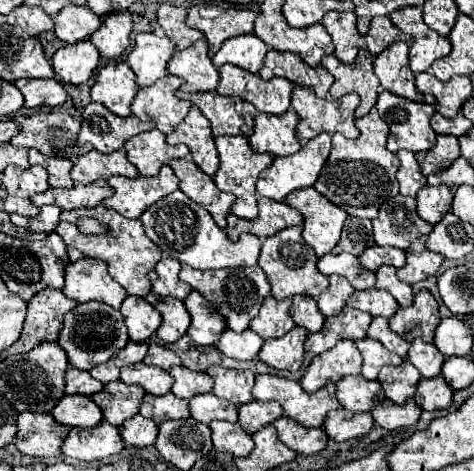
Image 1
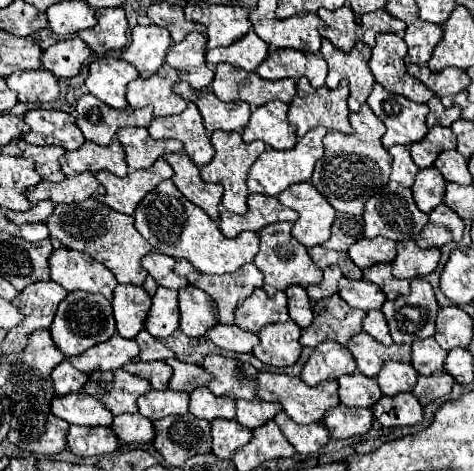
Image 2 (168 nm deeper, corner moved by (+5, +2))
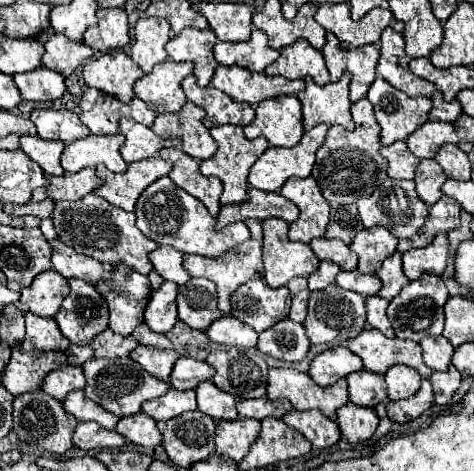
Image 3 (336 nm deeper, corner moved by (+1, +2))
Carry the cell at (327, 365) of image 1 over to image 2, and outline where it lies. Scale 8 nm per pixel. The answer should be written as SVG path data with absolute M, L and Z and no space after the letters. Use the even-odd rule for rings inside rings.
M325 342L309 356L301 378L307 386L317 386L319 382L337 380L339 376L353 372L357 372L357 366L351 352L337 342Z

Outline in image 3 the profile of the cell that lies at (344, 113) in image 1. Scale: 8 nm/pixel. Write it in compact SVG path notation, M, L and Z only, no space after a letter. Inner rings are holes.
M345 72L339 82L329 82L325 86L317 86L311 78L305 78L305 90L297 94L303 106L305 130L315 128L317 124L339 124L347 130L355 130L355 122L349 112L349 82L349 72Z

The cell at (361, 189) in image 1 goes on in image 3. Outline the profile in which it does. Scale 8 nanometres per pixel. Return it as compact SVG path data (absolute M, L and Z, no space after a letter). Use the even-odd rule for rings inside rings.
M367 98L355 102L351 106L353 120L357 128L353 132L331 126L321 150L317 150L317 162L313 166L313 178L317 180L325 200L331 206L345 206L357 202L357 198L373 194L377 186L387 178L387 162L381 156L381 142L379 142L379 124L375 120L373 106Z

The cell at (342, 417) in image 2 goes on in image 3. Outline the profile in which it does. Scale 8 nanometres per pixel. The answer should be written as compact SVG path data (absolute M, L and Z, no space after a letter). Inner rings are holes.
M349 402L337 410L337 426L341 430L341 436L351 444L369 440L377 430L377 424L379 418L373 408L363 408Z

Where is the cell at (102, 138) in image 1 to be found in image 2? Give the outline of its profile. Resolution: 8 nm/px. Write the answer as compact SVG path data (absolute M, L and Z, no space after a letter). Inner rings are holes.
M85 94L77 100L77 128L83 136L95 144L109 144L115 132L123 126L149 126L153 120L153 110L125 106L123 110L109 108L105 102L97 100L93 94Z

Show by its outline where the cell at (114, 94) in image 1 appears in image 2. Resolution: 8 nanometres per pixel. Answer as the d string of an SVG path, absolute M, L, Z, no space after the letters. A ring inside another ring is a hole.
M101 56L89 64L89 76L85 80L87 90L111 108L125 108L125 88L135 80L137 68L121 58Z

